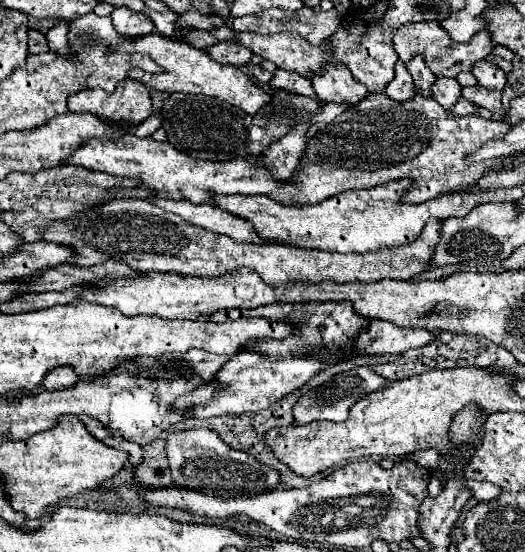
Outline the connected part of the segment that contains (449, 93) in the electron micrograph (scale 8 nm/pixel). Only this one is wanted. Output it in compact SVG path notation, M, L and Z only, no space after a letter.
M440 77L436 79L436 85L432 85L434 89L434 99L444 107L444 109L452 109L456 105L456 101L462 97L462 87L456 79L446 79Z

